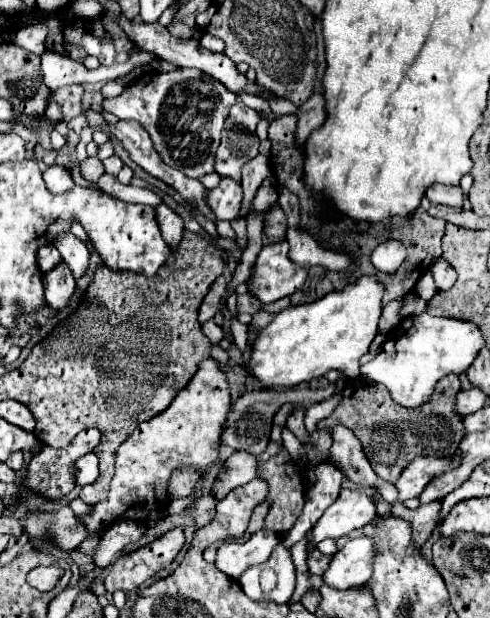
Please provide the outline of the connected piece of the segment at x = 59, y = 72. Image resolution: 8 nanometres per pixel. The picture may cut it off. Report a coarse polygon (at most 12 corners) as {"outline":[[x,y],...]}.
{"outline":[[140,51],[126,63],[88,70],[58,53],[41,55],[44,83],[64,85],[113,81],[158,57]]}

